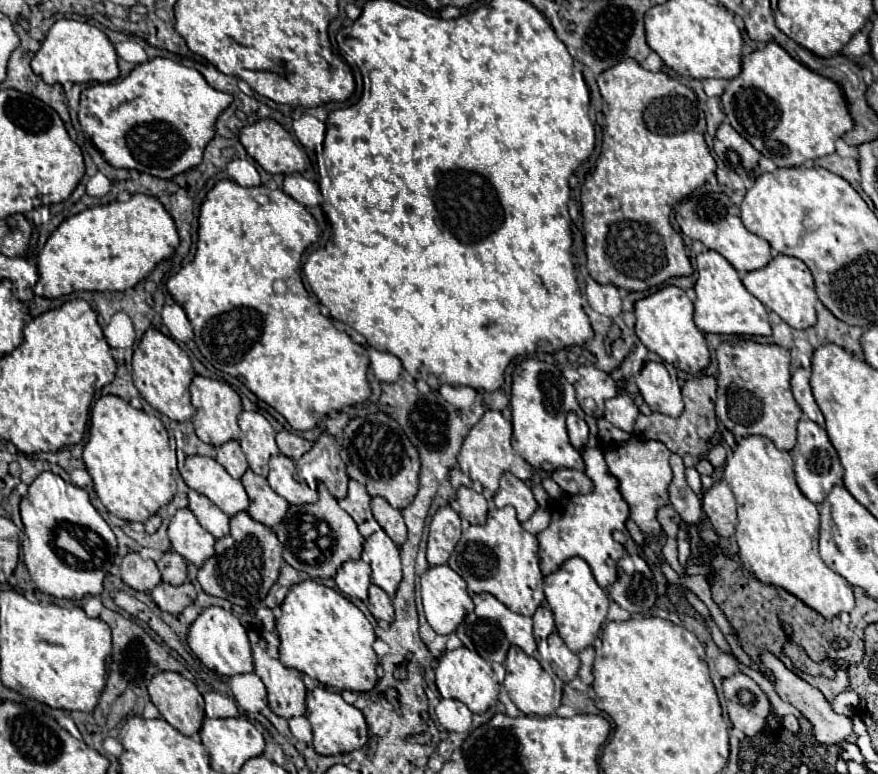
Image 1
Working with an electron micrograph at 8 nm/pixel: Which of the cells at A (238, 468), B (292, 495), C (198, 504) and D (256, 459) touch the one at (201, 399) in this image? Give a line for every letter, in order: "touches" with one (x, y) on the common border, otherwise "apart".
A: touches (228, 441)
B: apart
C: apart
D: touches (238, 425)

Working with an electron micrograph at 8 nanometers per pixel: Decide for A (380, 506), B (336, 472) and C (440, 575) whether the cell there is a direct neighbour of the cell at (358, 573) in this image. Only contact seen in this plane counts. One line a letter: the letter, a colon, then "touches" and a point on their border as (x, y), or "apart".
A: apart
B: apart
C: apart

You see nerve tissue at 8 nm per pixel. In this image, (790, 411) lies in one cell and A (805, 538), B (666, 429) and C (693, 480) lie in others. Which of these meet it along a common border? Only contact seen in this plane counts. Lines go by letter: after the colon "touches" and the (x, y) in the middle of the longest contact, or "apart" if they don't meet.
A: touches (768, 439)
B: touches (715, 401)
C: apart

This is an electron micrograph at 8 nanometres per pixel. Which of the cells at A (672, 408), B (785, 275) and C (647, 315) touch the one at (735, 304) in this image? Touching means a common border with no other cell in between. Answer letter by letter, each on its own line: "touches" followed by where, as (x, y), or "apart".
A: apart
B: touches (752, 293)
C: touches (693, 320)

